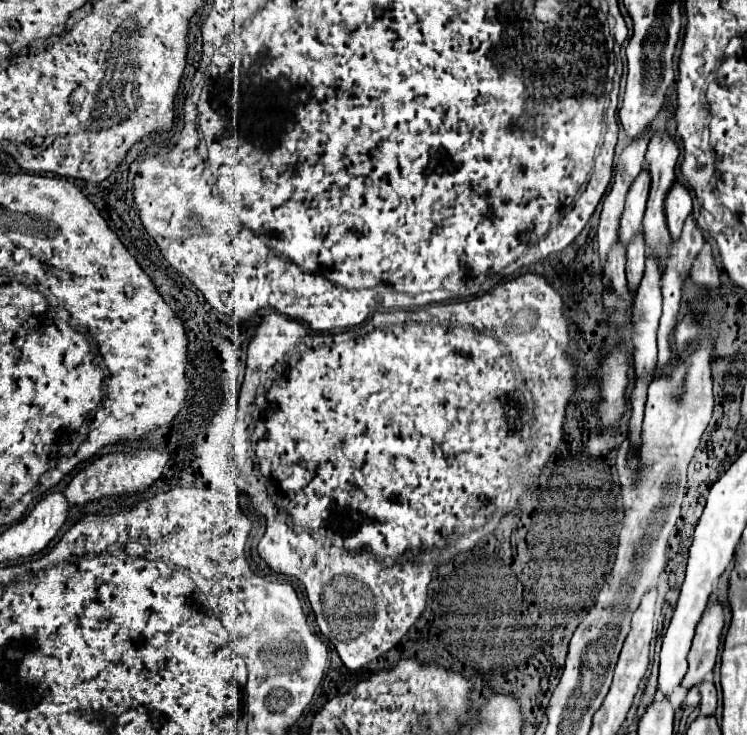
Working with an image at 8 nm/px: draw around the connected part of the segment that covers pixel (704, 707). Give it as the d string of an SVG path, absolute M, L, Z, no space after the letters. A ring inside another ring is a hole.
M705 681L701 683L701 715L713 715L715 709L717 709L717 691L715 691L715 685Z

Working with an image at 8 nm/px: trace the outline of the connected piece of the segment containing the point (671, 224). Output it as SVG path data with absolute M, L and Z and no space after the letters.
M675 183L671 195L667 195L667 227L673 241L679 239L687 215L691 215L691 195L683 185Z

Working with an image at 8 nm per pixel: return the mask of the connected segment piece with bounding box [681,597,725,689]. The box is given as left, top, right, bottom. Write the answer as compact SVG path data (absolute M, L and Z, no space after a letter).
M711 597L709 605L695 629L693 645L689 651L689 671L681 683L685 689L701 683L705 679L705 675L713 669L723 627L725 627L723 603L715 597Z

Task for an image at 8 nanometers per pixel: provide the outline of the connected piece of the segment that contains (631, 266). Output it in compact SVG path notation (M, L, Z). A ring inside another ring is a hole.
M643 233L635 235L631 247L627 247L627 283L631 291L639 289L645 271L645 247L643 247Z

